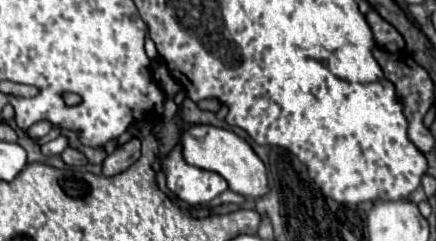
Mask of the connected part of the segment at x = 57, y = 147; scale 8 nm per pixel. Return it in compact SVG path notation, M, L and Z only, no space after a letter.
M58 135L58 137L52 139L50 143L42 145L40 149L42 149L42 155L60 155L66 147L68 147L68 139L62 137L62 135Z

